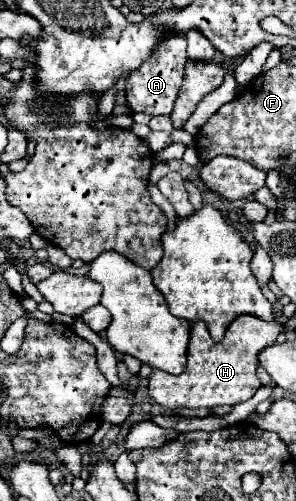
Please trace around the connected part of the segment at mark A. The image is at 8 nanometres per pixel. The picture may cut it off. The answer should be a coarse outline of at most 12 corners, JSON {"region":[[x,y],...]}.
{"region":[[174,35],[128,75],[132,111],[170,115],[184,81],[186,37]]}

